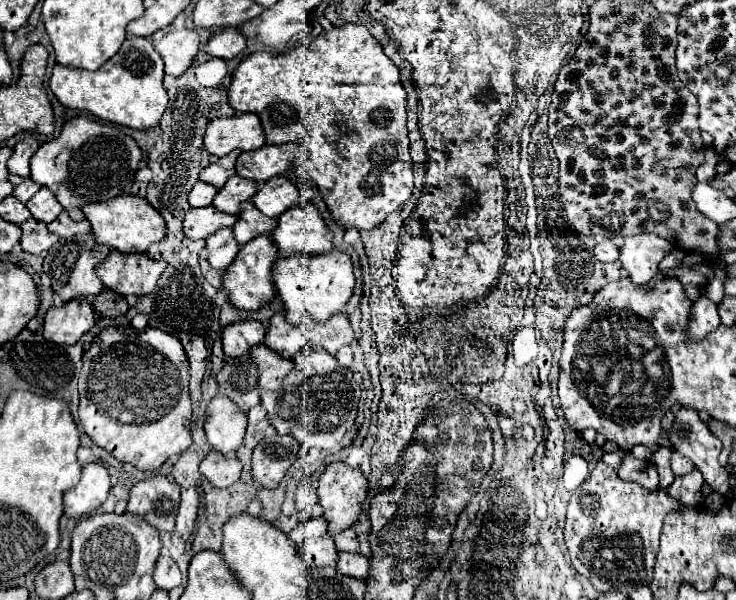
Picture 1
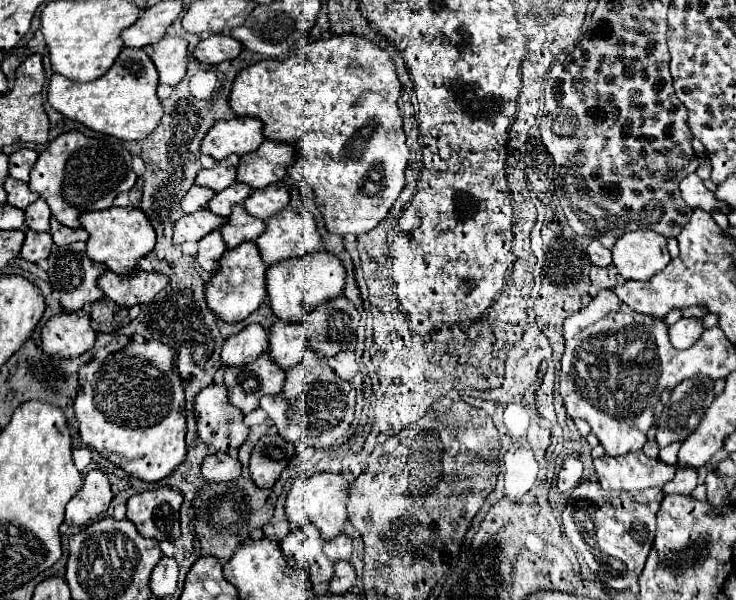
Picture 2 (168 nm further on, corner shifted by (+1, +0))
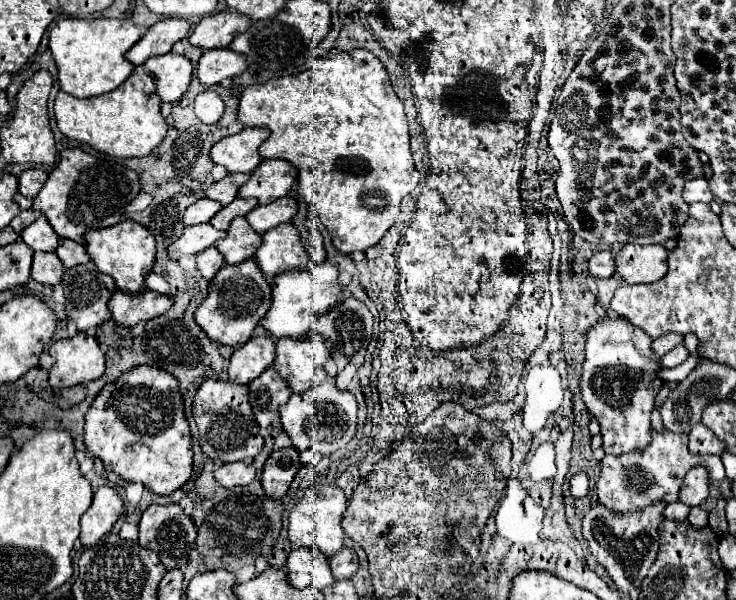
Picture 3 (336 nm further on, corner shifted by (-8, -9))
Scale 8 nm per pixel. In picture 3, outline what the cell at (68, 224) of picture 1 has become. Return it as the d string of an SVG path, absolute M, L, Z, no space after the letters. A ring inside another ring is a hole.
M60 238L60 244L56 248L56 256L60 258L60 262L66 268L74 268L74 266L86 264L90 260L90 256L86 254L86 248L82 244L72 242L72 240L64 240L64 238Z

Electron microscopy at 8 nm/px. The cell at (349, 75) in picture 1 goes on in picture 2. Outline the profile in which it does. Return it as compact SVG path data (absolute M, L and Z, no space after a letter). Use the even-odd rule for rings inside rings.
M343 33L331 39L319 39L283 61L263 59L241 69L235 77L229 105L237 115L261 119L265 139L295 147L295 159L287 168L287 174L296 182L305 181L313 189L315 203L329 233L361 235L387 217L395 199L405 189L409 151L405 145L403 119L397 109L399 91L401 83L395 75L391 55L365 37Z

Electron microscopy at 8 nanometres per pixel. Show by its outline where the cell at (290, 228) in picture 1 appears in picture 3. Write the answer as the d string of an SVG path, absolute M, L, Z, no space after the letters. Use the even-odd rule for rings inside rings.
M280 224L262 236L262 246L256 252L256 262L266 278L286 270L308 266L310 257L304 250L298 230L292 224Z

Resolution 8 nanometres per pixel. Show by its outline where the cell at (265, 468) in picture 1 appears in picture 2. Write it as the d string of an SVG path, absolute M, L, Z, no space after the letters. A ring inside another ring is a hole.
M265 435L257 441L251 453L251 479L257 487L273 487L281 471L295 457L295 445L285 441L281 435Z

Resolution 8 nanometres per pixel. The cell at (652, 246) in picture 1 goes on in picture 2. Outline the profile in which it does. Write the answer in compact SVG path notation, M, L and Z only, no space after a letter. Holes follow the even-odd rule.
M651 229L631 231L613 245L613 265L623 279L647 281L669 261L667 239Z

